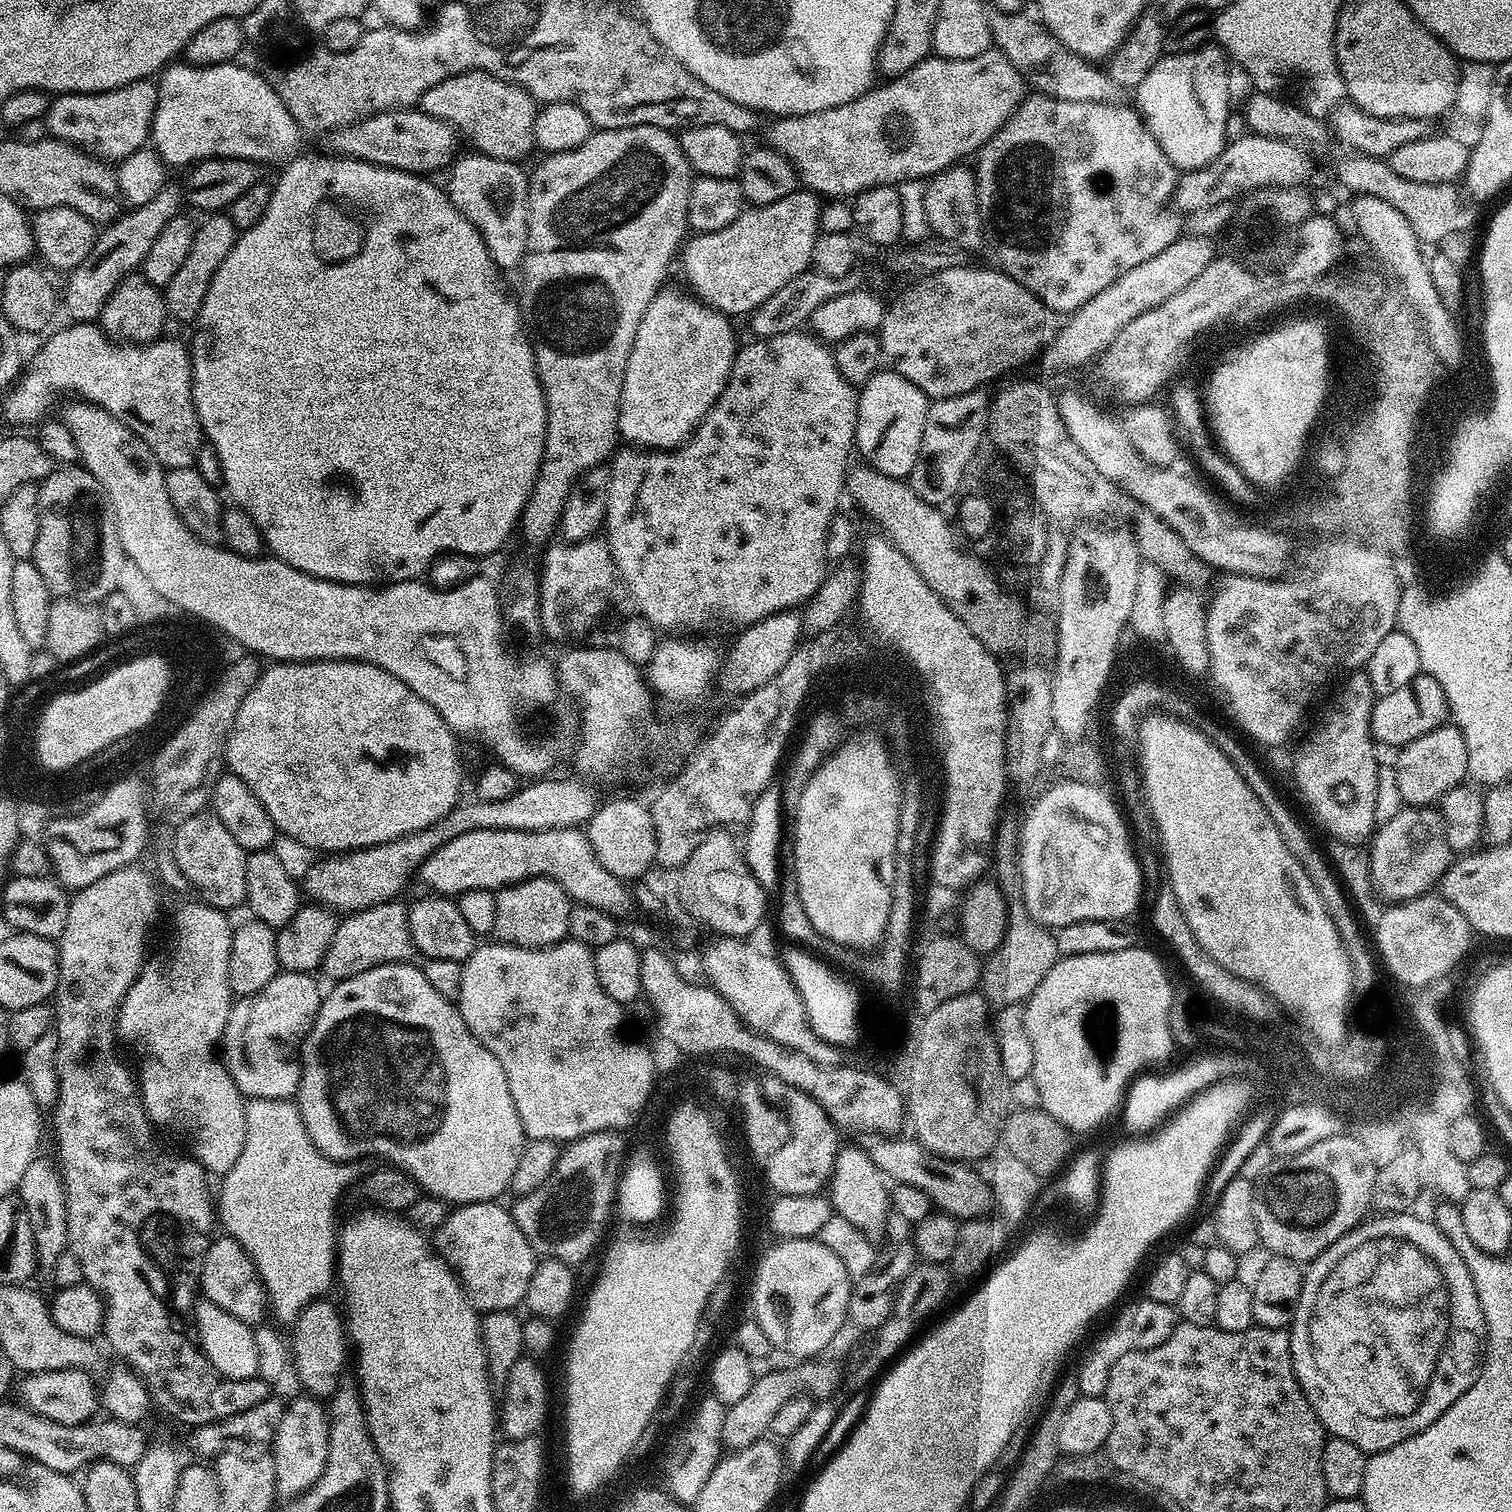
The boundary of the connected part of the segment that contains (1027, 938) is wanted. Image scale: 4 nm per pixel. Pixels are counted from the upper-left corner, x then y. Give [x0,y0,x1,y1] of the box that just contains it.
[982,818,1061,1006]

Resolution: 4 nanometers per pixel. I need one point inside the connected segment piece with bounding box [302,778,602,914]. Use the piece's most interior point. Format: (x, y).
(347, 883)

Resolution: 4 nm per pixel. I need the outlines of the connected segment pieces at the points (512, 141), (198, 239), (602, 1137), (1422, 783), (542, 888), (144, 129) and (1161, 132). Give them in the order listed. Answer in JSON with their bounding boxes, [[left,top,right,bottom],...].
[[418,72,538,162],[162,214,238,321],[510,1130,626,1266],[1395,722,1468,806],[495,876,573,948],[46,79,158,162],[1134,46,1228,173]]

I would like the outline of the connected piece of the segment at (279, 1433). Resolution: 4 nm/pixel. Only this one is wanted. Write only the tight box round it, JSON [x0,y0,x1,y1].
[270,1395,328,1498]

